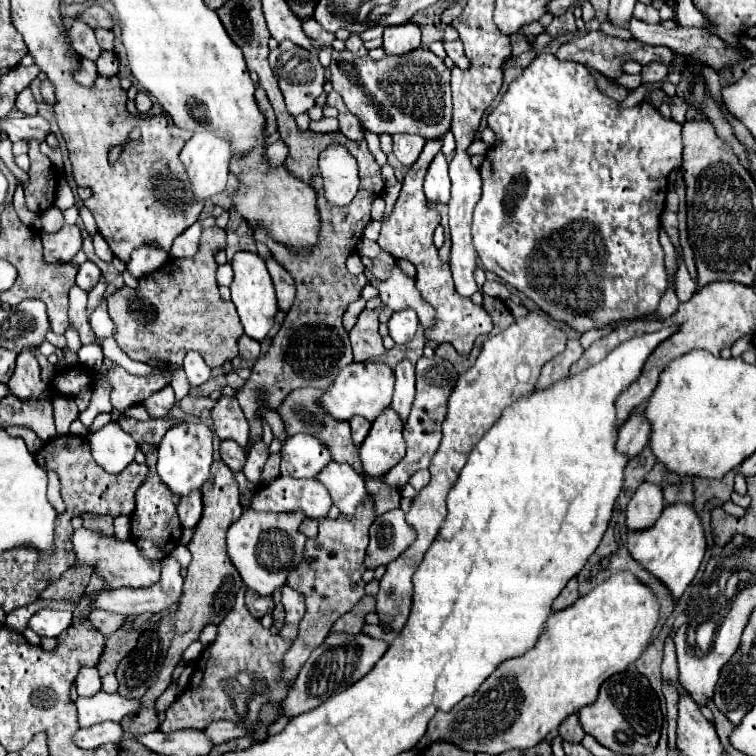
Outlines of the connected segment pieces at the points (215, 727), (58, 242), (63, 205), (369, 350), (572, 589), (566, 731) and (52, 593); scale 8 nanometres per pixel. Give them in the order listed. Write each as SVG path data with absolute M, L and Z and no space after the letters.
M215 722L205 730L205 734L211 740L211 744L223 744L227 740L243 736L243 728L235 728L235 724L231 722Z
M65 224L55 234L41 234L45 260L51 264L65 264L81 250L81 230L75 224Z
M65 176L61 177L59 181L59 188L57 190L55 205L64 212L66 209L70 208L75 204L75 198L73 192L68 185Z
M381 304L377 310L369 312L363 310L357 318L357 324L353 326L353 330L349 332L349 340L353 346L353 354L355 354L355 362L363 362L371 356L381 356L385 352L381 336L379 336L379 312L385 306Z
M577 578L569 580L569 584L563 588L563 592L559 594L559 598L555 600L555 604L553 604L553 610L563 610L563 608L571 606L571 604L573 604L573 602L579 598L579 590L577 590L577 586L579 586Z
M571 714L567 720L563 720L563 724L559 726L559 734L563 740L571 740L571 742L581 742L585 732L579 724L579 716L577 714Z
M79 566L79 568L69 568L67 572L63 572L63 576L53 582L41 598L49 598L49 600L75 600L85 592L85 586L91 578L93 570L89 566Z

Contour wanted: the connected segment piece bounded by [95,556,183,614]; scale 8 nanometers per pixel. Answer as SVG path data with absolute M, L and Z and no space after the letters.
M167 556L163 560L163 576L155 586L149 588L119 588L111 592L103 592L97 596L95 606L103 610L111 610L117 614L159 614L167 612L183 594L183 578L179 574L179 564Z

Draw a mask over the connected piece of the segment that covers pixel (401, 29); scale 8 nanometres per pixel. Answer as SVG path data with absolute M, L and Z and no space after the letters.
M415 22L385 28L385 34L383 34L385 56L403 56L419 48L419 44L421 44L421 32Z

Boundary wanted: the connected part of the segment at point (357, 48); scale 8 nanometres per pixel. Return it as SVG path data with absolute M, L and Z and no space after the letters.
M351 34L351 38L347 40L347 50L353 52L355 56L359 56L359 58L367 56L367 50L363 48L363 42L361 42L361 38L357 34Z

